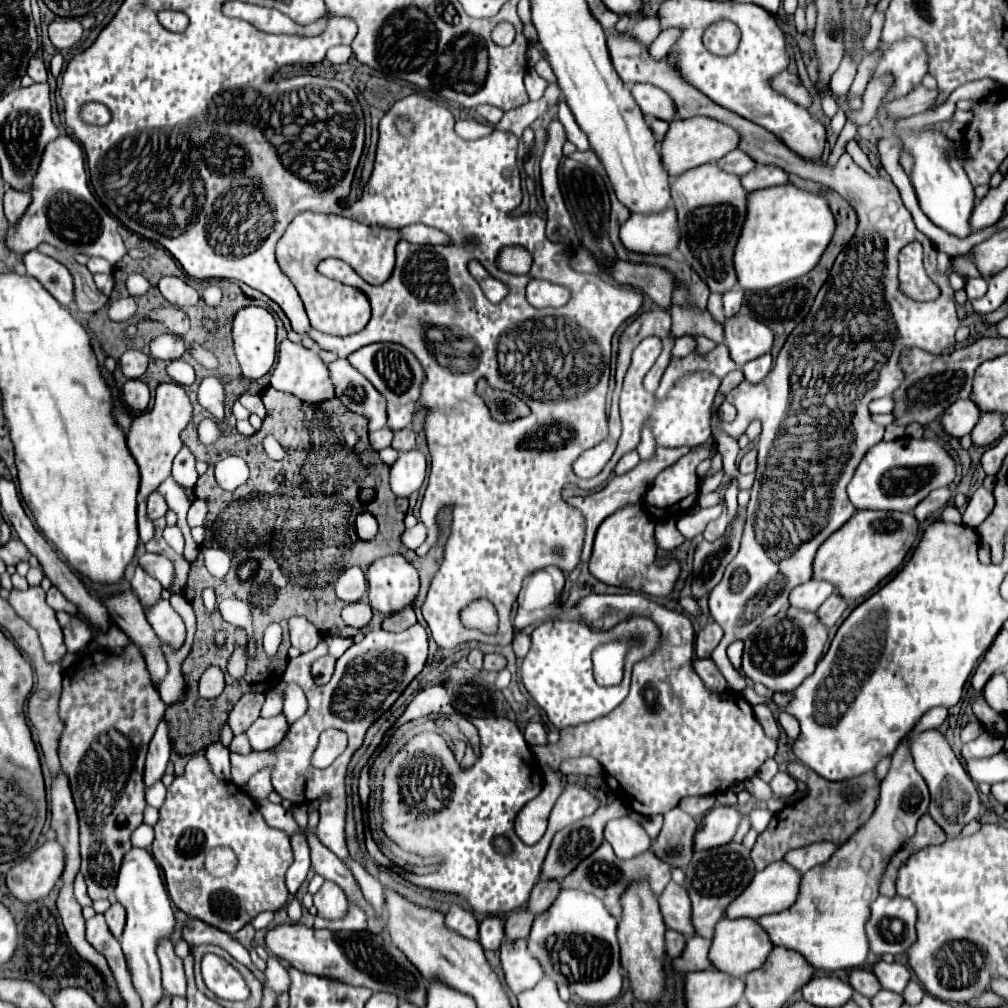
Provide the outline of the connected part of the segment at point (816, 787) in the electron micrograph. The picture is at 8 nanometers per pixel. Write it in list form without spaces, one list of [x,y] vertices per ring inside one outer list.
[[[788,763],[788,775],[806,783],[808,795],[778,811],[772,817],[768,829],[758,835],[758,841],[750,853],[756,865],[756,871],[764,869],[766,865],[778,859],[784,859],[788,851],[798,847],[806,847],[818,841],[832,841],[836,845],[846,843],[850,835],[860,827],[860,823],[866,823],[866,819],[872,815],[878,803],[880,783],[876,781],[874,771],[870,771],[868,775],[860,775],[858,779],[852,779],[852,781],[828,783],[826,779],[820,779],[820,775],[816,775],[812,769],[800,763]]]

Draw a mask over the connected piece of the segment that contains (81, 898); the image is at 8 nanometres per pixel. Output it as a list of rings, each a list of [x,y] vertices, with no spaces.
[[[80,871],[76,873],[76,879],[74,879],[74,897],[76,897],[76,901],[78,901],[82,907],[92,905],[92,899],[90,899],[88,893],[86,893],[86,881],[84,881],[84,875],[82,875]]]

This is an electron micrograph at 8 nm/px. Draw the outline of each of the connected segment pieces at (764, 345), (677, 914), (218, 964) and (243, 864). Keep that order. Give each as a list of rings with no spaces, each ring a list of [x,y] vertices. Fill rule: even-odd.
[[[734,315],[724,321],[724,343],[732,361],[742,367],[744,363],[764,355],[772,347],[772,331],[750,315]]]
[[[672,881],[660,895],[658,903],[668,929],[674,929],[686,937],[696,935],[692,925],[692,903],[688,891],[682,885],[676,885]]]
[[[212,953],[204,955],[202,977],[204,977],[206,987],[220,999],[246,1001],[250,997],[248,983],[240,975],[240,971],[234,969],[228,961],[224,961],[218,955],[212,955]]]
[[[194,755],[186,763],[186,773],[182,777],[176,777],[174,783],[168,787],[166,803],[160,809],[160,819],[154,825],[156,837],[152,843],[152,855],[156,863],[164,871],[166,887],[170,893],[170,899],[174,905],[184,911],[188,917],[200,919],[224,933],[234,935],[238,929],[242,929],[246,923],[250,923],[252,917],[256,917],[262,911],[278,911],[288,903],[288,889],[284,883],[284,875],[288,867],[292,865],[292,849],[290,849],[290,837],[280,831],[272,829],[264,823],[262,813],[258,811],[256,803],[234,783],[224,783],[218,781],[210,769],[206,757]],[[218,845],[230,847],[236,857],[238,865],[234,873],[226,877],[212,877],[204,869],[204,855],[208,849],[214,849]]]

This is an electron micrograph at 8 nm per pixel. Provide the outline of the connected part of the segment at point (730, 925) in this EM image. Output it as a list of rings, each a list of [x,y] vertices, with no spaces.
[[[722,919],[716,925],[716,935],[712,939],[710,957],[714,959],[714,967],[728,975],[746,975],[756,967],[762,967],[774,949],[774,943],[768,939],[768,933],[760,927],[756,919]]]

